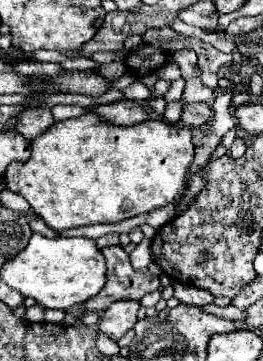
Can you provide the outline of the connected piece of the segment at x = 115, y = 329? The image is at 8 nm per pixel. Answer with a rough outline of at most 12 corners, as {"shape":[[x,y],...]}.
{"shape":[[118,300],[98,330],[118,342],[138,322],[138,302]]}

